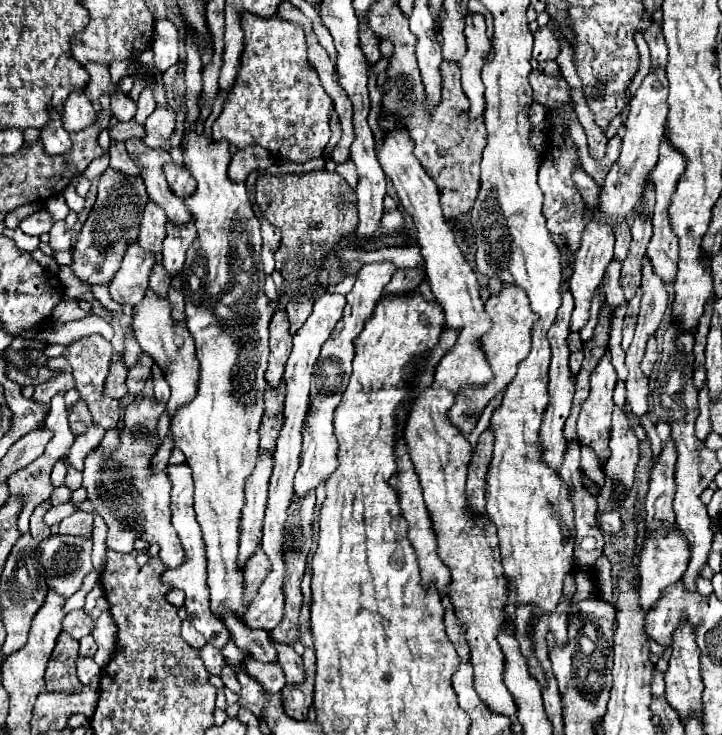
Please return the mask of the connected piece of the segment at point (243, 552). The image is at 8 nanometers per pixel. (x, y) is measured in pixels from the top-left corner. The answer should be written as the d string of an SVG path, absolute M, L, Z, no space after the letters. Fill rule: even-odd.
M258 453L254 471L244 483L244 507L240 513L240 547L238 547L238 567L242 569L250 555L260 545L260 523L264 519L264 503L268 495L268 475L272 471L272 457L268 453Z

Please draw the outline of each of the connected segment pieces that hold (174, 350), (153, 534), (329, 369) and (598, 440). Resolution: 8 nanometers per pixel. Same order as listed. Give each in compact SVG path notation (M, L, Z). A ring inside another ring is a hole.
M146 291L146 297L140 305L134 307L132 321L134 337L140 343L142 351L146 351L162 369L166 369L166 381L172 389L172 397L168 401L168 413L192 399L196 395L196 357L194 357L194 341L184 323L174 323L170 319L170 303L166 299L156 299L152 291Z
M138 399L134 403L130 403L124 411L124 429L120 433L120 449L114 451L114 455L110 459L106 459L102 455L100 449L92 451L92 455L88 455L86 463L84 463L84 487L88 491L88 499L94 503L94 507L98 509L98 513L104 517L106 525L108 525L108 547L112 551L122 551L122 549L130 549L132 551L132 543L134 543L134 531L140 531L138 537L144 539L150 545L160 545L160 559L164 563L166 569L178 569L184 563L184 549L182 543L176 535L176 531L172 531L172 523L170 523L170 479L166 473L152 473L148 471L148 459L152 459L152 455L156 453L160 441L156 435L156 421L160 417L160 413L166 409L164 403L156 401L156 399Z
M384 261L384 263L370 263L370 265L362 265L362 269L358 271L358 279L354 283L354 289L346 295L346 307L344 307L344 315L342 319L336 323L336 329L332 331L330 339L322 345L320 357L314 365L314 373L312 373L312 389L310 389L310 407L308 407L308 415L304 419L304 427L302 427L302 453L300 453L300 467L296 471L296 479L294 479L294 489L296 493L302 497L308 489L318 487L322 481L326 481L326 477L336 469L336 451L338 451L338 443L336 443L336 435L334 435L334 425L332 425L332 413L336 409L336 405L342 399L344 387L348 385L350 373L352 373L352 359L354 359L354 339L360 335L366 319L372 317L374 307L384 291L384 287L388 285L388 281L392 279L394 273L394 265Z
M606 349L600 363L590 375L590 395L584 401L578 417L578 437L582 443L590 445L596 451L600 467L608 459L614 387L616 387L616 371L610 361L610 349Z

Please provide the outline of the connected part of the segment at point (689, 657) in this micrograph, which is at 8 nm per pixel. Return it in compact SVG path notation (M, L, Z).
M682 619L678 629L672 635L672 657L666 671L666 699L676 711L680 711L680 717L688 715L688 711L700 711L700 695L702 695L702 677L700 677L700 649L696 645L696 627L688 623L688 619Z

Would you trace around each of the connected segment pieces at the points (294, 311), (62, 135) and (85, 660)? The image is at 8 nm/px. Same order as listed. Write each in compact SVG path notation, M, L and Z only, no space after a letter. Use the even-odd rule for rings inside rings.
M300 295L286 305L286 313L288 313L288 321L290 321L290 333L294 333L296 329L300 329L304 325L304 321L308 319L308 315L312 311L312 305L314 305L314 301L308 295Z
M50 111L50 121L40 131L40 141L44 143L46 155L64 155L66 151L70 151L68 131L64 131L62 119L56 111Z
M78 655L76 667L78 667L78 679L80 679L84 685L90 685L92 677L100 675L100 667L98 667L96 661L90 659L90 657L82 657L82 655Z

